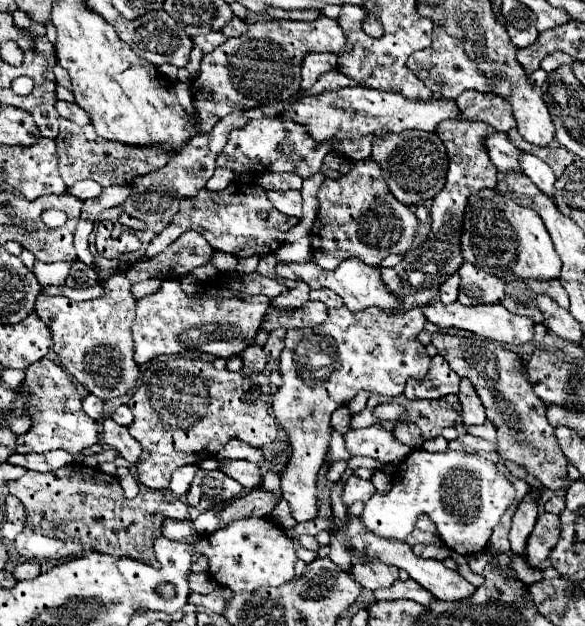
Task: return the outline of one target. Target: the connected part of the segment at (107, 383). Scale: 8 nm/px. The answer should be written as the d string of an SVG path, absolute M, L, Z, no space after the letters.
M123 273L113 275L103 283L107 295L101 299L73 303L61 295L39 295L33 313L49 327L53 349L61 367L75 377L89 393L99 399L113 399L129 395L137 383L139 367L133 361L131 325L135 319L135 299L131 295L131 283Z

